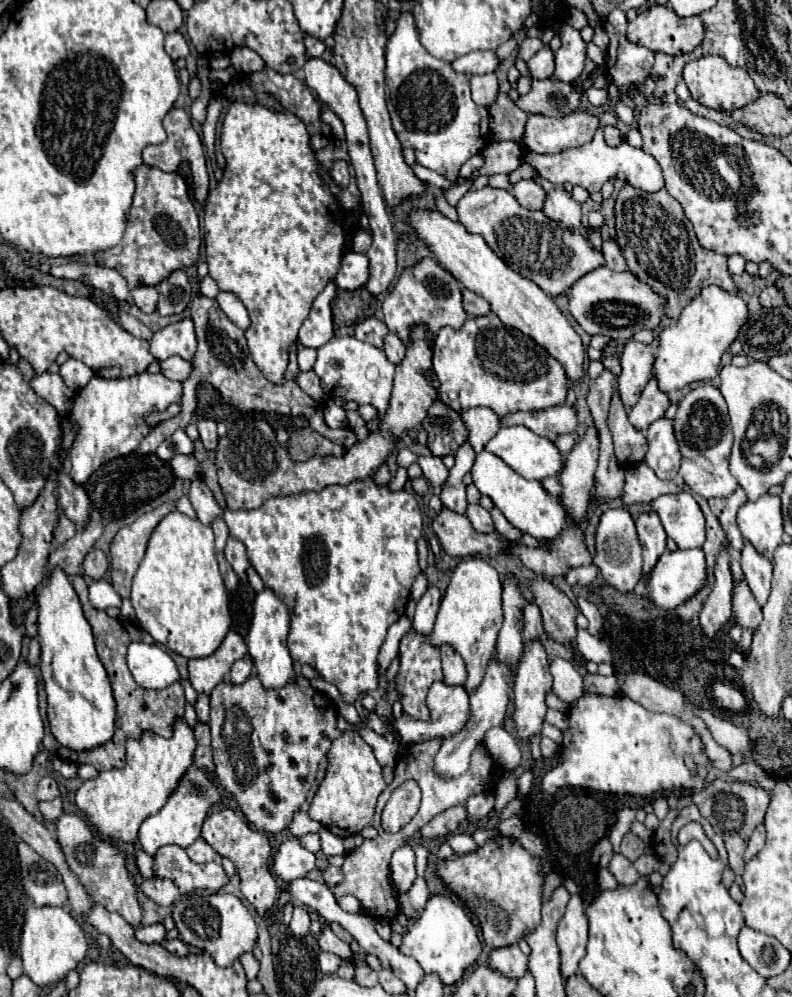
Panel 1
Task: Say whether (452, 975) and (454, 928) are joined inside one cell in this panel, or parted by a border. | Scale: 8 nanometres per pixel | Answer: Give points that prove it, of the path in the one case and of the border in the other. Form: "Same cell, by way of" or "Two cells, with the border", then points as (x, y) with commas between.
Same cell, by way of (453, 952)

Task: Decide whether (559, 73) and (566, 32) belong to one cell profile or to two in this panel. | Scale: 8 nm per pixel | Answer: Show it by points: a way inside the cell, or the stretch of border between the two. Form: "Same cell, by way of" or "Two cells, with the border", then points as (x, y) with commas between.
Same cell, by way of (575, 44)

